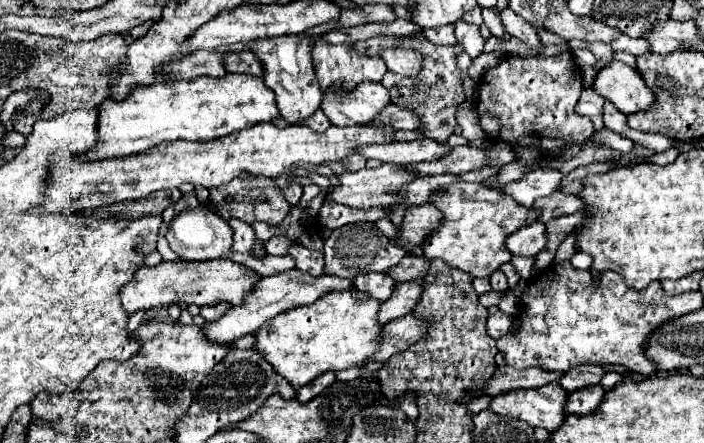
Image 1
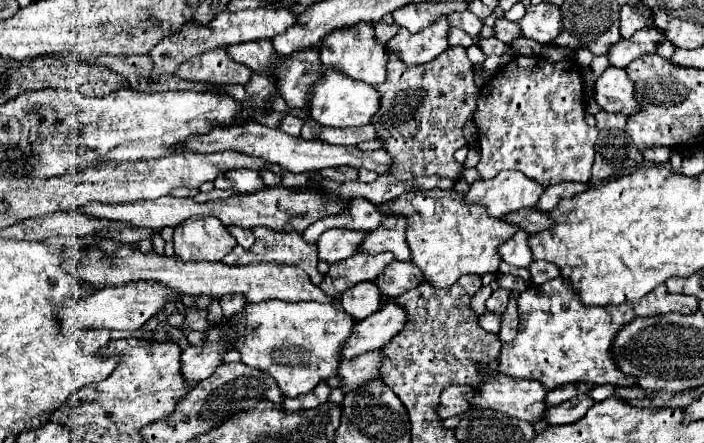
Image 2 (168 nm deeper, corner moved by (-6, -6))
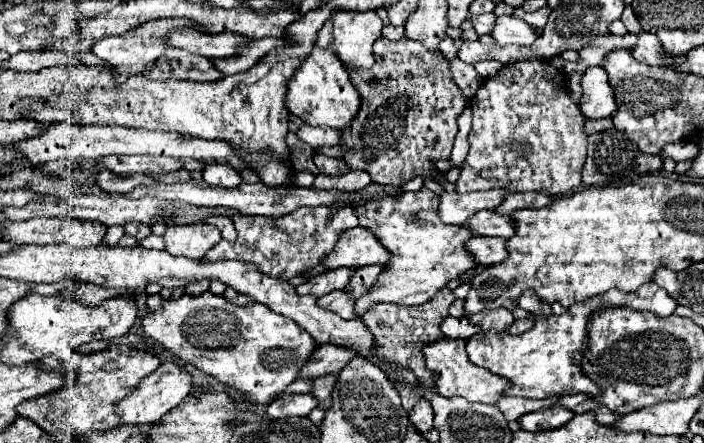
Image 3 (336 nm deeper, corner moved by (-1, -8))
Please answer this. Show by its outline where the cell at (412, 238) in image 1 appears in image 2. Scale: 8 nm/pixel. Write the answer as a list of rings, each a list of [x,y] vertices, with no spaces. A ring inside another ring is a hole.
[[[386,216],[382,220],[382,226],[376,228],[374,232],[370,232],[370,236],[364,238],[364,242],[360,244],[358,250],[370,252],[370,254],[392,252],[396,256],[396,260],[410,260],[412,254],[408,250],[408,242],[404,238],[406,226],[408,224],[404,222],[404,218]]]

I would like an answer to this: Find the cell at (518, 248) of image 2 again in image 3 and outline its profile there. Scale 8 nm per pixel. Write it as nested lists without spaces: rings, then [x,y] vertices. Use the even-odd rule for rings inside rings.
[[[473,236],[471,240],[467,240],[465,250],[475,258],[477,266],[493,266],[493,264],[499,264],[499,262],[503,262],[507,258],[503,238]]]

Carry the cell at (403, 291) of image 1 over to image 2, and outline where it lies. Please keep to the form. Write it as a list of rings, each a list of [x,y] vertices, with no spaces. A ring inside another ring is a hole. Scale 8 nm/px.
[[[384,302],[384,306],[376,314],[360,320],[354,326],[354,334],[350,336],[346,348],[342,350],[342,358],[350,360],[358,354],[378,350],[386,342],[390,342],[392,336],[402,328],[404,328],[404,310],[400,310],[396,302]]]

